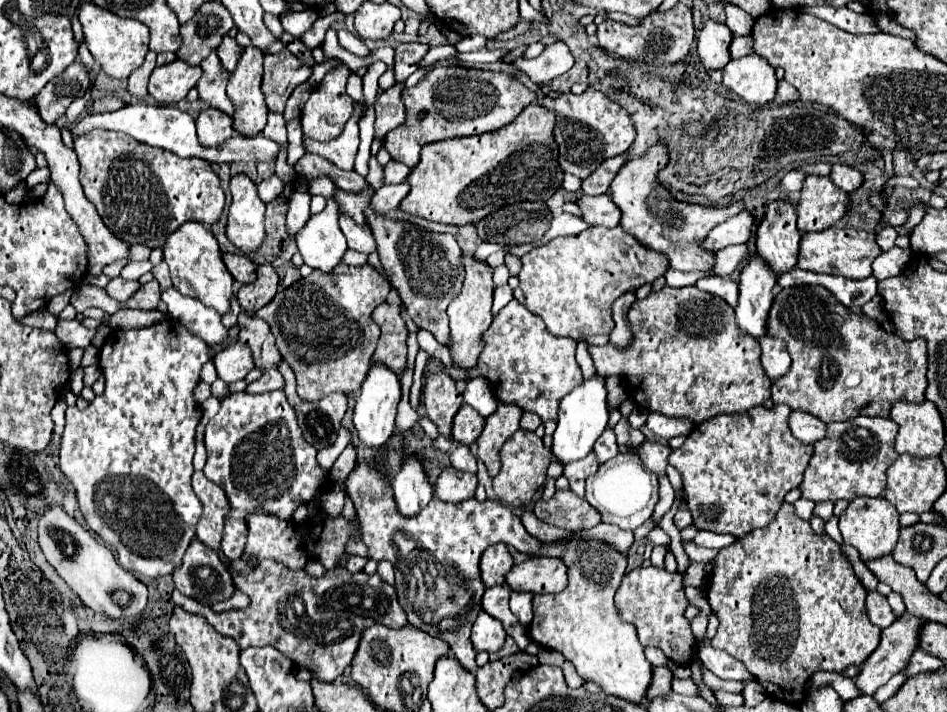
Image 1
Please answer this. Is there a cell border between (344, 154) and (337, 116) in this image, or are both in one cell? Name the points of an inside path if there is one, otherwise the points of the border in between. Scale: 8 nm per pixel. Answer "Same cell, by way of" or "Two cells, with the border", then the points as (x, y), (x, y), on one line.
Two cells, with the border (303, 136), (318, 142), (330, 142), (330, 140), (338, 138), (352, 115), (355, 101)

